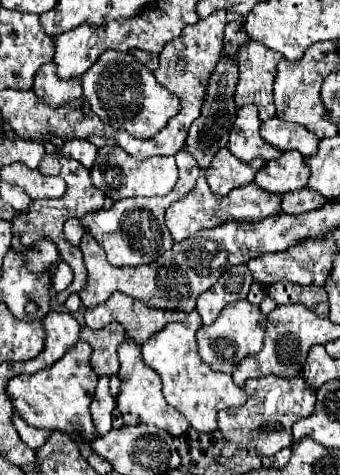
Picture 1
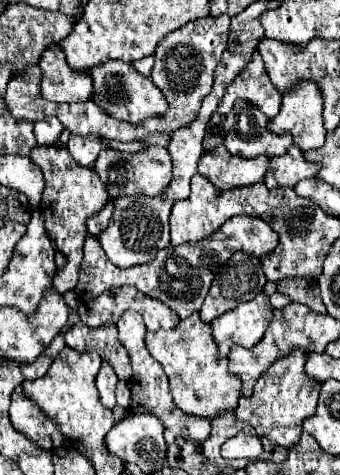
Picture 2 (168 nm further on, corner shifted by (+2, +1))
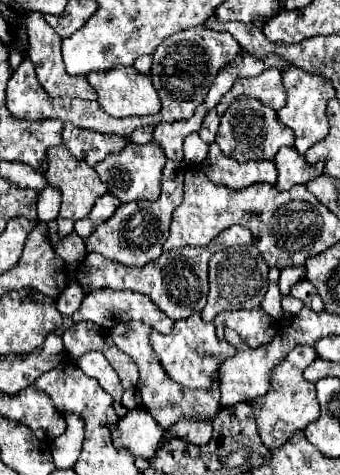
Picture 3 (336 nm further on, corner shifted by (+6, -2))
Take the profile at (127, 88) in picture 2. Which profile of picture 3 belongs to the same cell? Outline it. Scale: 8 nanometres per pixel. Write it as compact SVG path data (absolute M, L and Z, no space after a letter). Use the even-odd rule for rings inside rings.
M115 67L113 71L101 71L101 73L89 73L89 83L95 87L99 95L99 105L103 111L111 117L131 117L131 115L155 115L161 109L157 91L151 85L149 75L141 75L135 67Z

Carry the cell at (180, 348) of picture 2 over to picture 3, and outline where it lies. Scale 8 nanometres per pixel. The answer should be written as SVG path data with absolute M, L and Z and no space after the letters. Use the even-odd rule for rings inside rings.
M191 315L187 319L175 321L173 331L169 335L151 331L151 345L167 375L179 385L193 389L209 389L211 377L219 373L221 363L227 359L227 355L233 355L233 347L229 347L227 341L219 341L215 337L213 323L205 323L201 315Z

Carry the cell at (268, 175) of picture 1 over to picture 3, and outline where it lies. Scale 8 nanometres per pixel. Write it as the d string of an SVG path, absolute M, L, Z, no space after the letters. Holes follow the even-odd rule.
M282 147L275 157L279 179L275 189L289 191L293 185L305 184L314 177L314 169L294 147ZM281 159L281 161L279 161Z

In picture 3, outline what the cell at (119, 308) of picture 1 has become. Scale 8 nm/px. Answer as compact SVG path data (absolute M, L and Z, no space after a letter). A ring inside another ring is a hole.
M97 289L87 293L81 307L73 315L75 323L91 321L101 327L115 327L121 321L143 321L161 333L169 333L173 329L173 319L169 319L147 295L135 291L115 291L113 289Z

